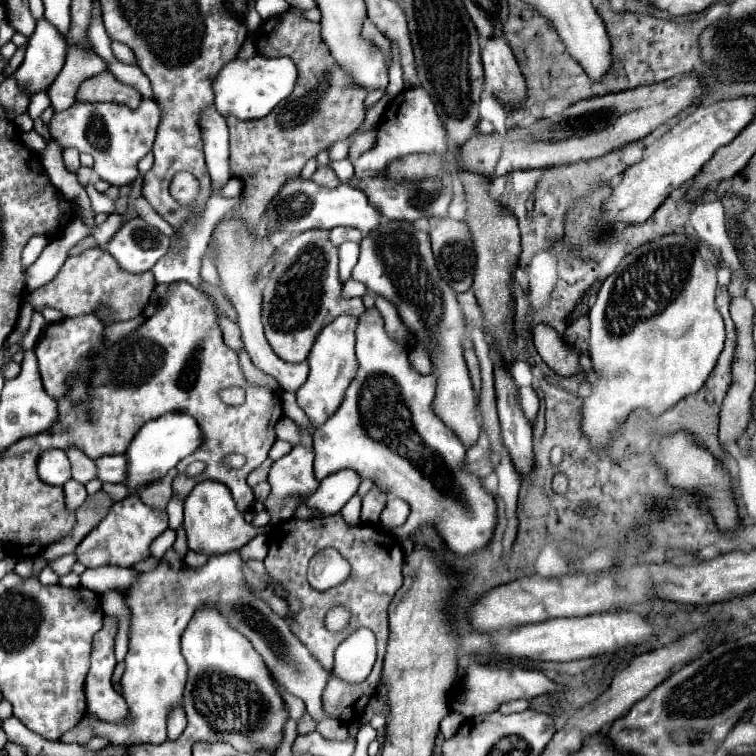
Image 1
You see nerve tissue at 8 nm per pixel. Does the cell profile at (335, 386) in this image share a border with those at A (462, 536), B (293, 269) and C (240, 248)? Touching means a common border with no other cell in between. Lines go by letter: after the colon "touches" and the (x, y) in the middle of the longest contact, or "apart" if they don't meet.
A: touches (350, 381)
B: touches (325, 326)
C: touches (306, 377)

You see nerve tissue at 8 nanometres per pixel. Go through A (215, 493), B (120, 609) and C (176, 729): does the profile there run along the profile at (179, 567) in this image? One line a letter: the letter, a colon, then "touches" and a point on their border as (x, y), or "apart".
A: touches (223, 552)
B: touches (130, 625)
C: touches (166, 719)

